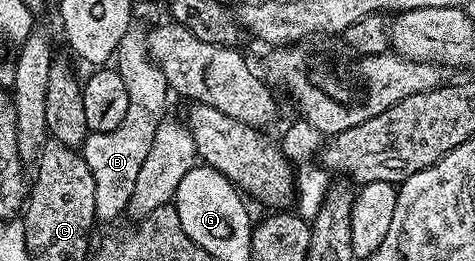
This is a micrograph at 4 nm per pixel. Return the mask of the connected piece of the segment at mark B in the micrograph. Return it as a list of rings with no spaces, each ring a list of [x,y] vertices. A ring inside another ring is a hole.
[[[131,26],[124,38],[120,38],[116,69],[128,88],[128,114],[125,115],[123,124],[111,132],[91,132],[80,149],[82,157],[88,162],[88,170],[92,170],[92,182],[96,182],[94,218],[98,222],[114,220],[126,212],[132,198],[132,189],[136,187],[136,178],[140,174],[140,166],[144,166],[144,158],[148,158],[148,150],[152,150],[152,138],[156,138],[160,122],[168,116],[168,85],[160,66],[150,57],[147,35],[145,27],[142,29]]]

